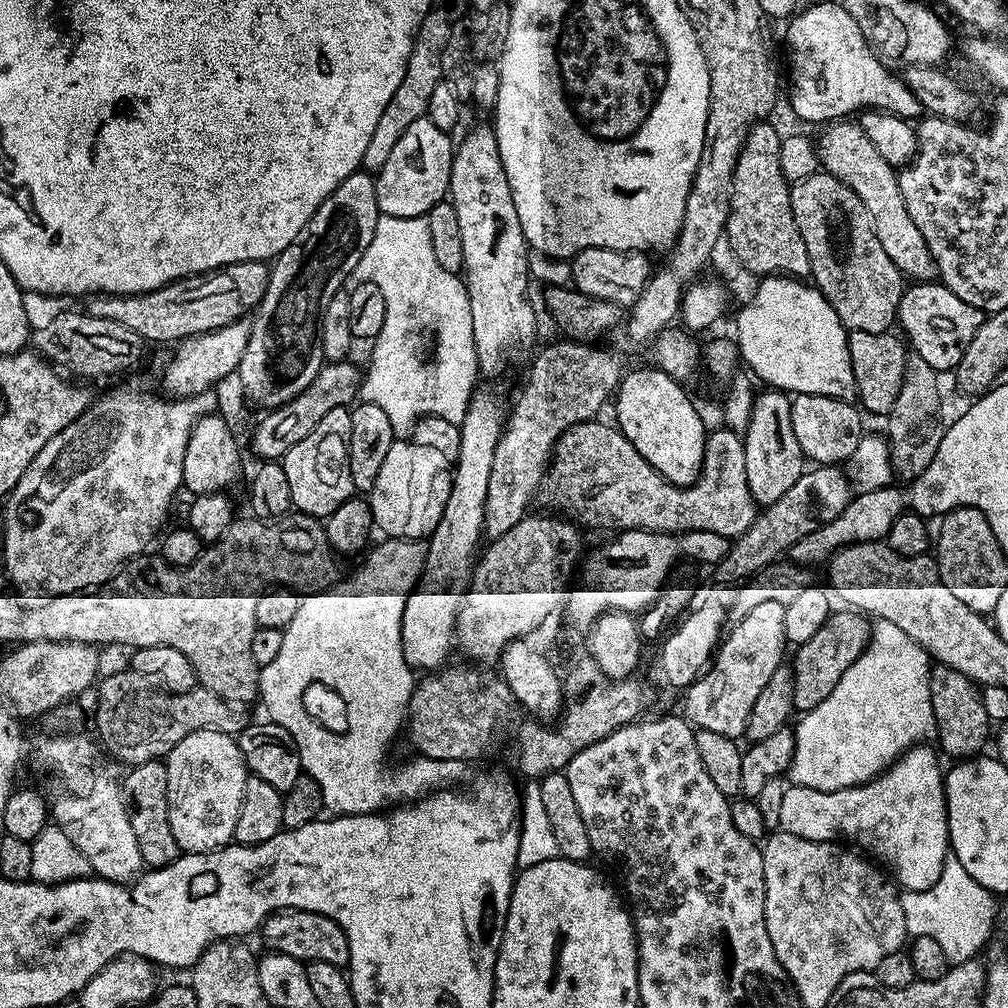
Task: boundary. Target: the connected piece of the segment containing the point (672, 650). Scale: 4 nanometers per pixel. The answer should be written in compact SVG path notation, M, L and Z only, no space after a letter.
M704 584L701 588L699 585L693 591L688 603L688 611L663 637L659 645L661 646L660 653L657 654L656 661L652 664L652 680L658 687L687 690L709 667L722 639L720 627L728 620L728 610L732 607L732 594L733 589L727 588L724 584Z

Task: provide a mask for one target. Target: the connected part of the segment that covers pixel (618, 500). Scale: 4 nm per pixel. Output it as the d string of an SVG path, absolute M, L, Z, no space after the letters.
M593 418L584 420L581 424L575 424L570 430L566 430L561 436L560 441L556 443L551 461L545 471L544 479L540 481L538 489L539 495L544 495L544 500L549 504L549 509L555 510L557 513L563 514L565 517L571 518L573 521L579 522L581 525L589 524L592 528L616 528L615 530L643 530L645 532L666 532L669 534L683 534L686 532L712 532L715 536L721 538L735 538L742 535L748 527L752 525L753 520L758 515L758 505L752 499L752 495L748 493L748 483L746 482L746 466L744 465L744 442L741 433L731 432L729 428L723 426L717 427L717 432L709 431L704 442L704 461L702 462L702 470L700 476L695 482L687 486L677 486L669 484L667 480L662 478L662 474L658 474L654 470L654 466L650 466L646 462L646 458L642 458L638 454L638 450L634 450L634 446L624 435L620 433L619 428L611 423L603 424L603 419Z

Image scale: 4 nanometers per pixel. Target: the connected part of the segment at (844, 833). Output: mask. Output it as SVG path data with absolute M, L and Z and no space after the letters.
M928 746L909 748L901 756L896 757L876 779L866 784L855 784L853 788L823 792L795 786L785 787L782 794L782 807L778 809L779 831L814 842L851 842L857 849L865 848L860 850L867 853L873 861L883 865L890 873L891 879L904 892L930 890L930 886L934 886L934 882L938 882L942 874L944 861L949 859L950 845L948 803L944 797L945 773L942 768L940 772L941 757L935 747L932 747L933 749L924 747Z

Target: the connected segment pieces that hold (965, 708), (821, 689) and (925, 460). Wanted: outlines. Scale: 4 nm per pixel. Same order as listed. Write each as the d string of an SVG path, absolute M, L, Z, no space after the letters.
M936 664L930 678L930 706L932 717L936 723L935 739L940 739L938 748L945 757L953 756L953 761L959 762L985 751L984 743L989 743L988 727L990 721L986 714L986 706L982 706L981 689L976 681L966 678L966 674L958 674L945 664Z
M855 610L833 611L832 615L822 622L822 630L810 638L810 642L802 642L796 649L796 657L790 660L792 681L794 682L793 709L803 714L814 710L818 702L826 702L838 686L842 674L850 670L856 659L866 650L868 640L872 636L872 624L867 615Z
M915 354L909 355L902 374L902 390L898 390L898 398L894 398L894 406L886 417L888 457L893 473L904 479L901 481L911 482L923 474L944 437L945 425L940 424L940 380L930 362Z

